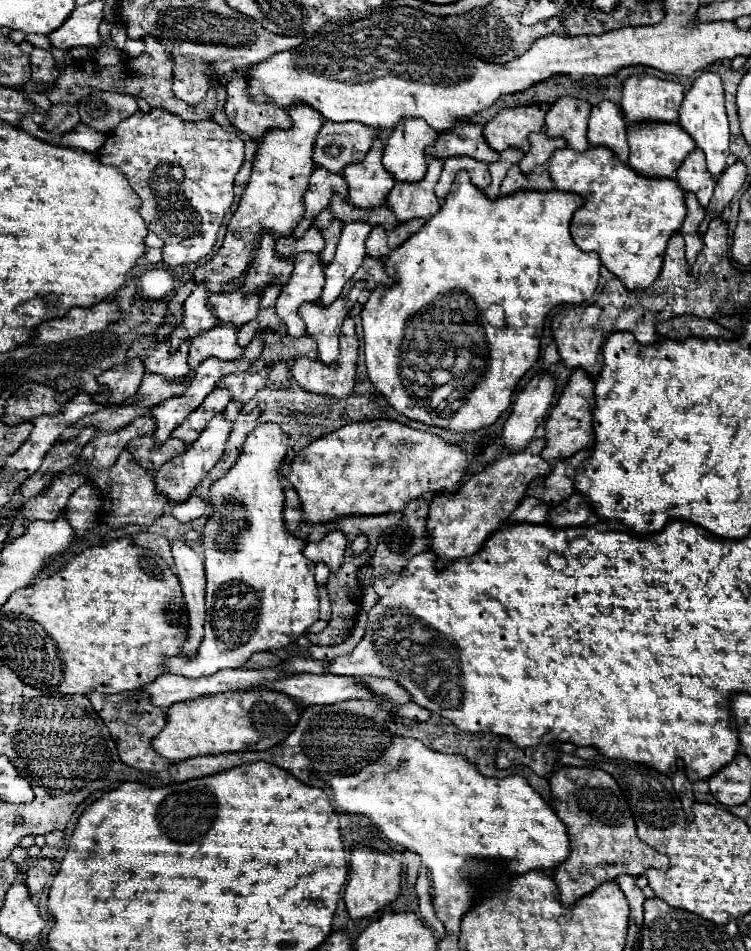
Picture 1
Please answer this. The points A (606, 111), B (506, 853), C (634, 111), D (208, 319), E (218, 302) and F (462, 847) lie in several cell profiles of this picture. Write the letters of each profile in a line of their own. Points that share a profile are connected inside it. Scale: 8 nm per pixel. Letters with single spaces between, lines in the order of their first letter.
A
B F
C
D
E

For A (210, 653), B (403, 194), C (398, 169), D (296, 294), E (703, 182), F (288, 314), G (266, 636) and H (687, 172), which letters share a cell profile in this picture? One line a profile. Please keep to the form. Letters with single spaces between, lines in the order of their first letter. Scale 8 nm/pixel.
A G
B
C
D F
E H

